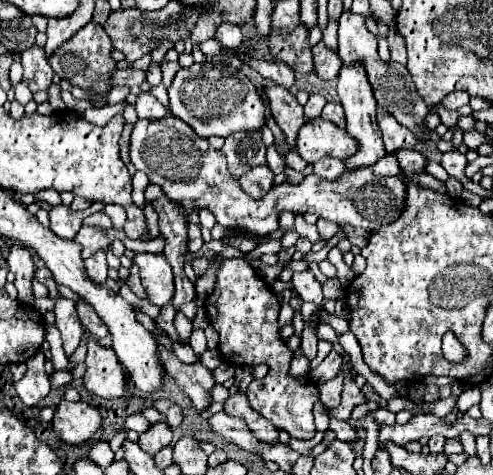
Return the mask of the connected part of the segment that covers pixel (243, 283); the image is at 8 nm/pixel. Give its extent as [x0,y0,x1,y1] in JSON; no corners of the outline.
[205,258,319,440]

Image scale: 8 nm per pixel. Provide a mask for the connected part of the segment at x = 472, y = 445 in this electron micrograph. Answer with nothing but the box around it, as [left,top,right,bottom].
[459,431,476,457]

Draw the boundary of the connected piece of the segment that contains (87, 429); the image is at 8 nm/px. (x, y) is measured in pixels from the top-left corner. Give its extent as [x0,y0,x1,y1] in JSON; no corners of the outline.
[51,400,101,446]

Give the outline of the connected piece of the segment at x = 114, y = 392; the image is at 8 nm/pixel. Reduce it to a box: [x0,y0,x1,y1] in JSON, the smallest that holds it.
[83,338,125,400]

